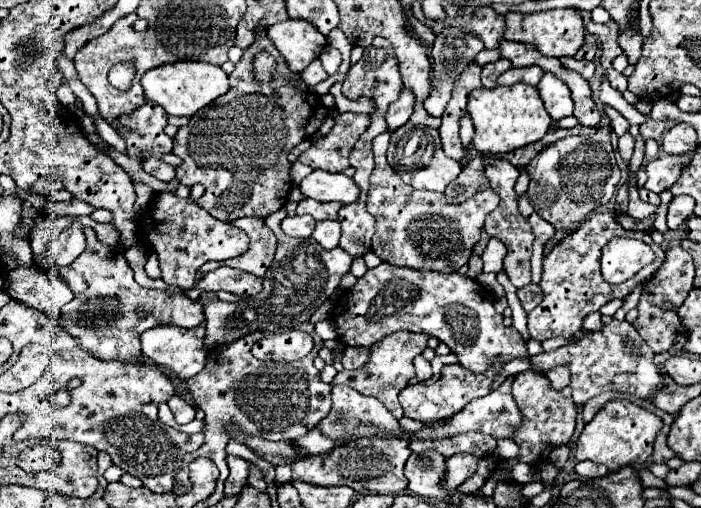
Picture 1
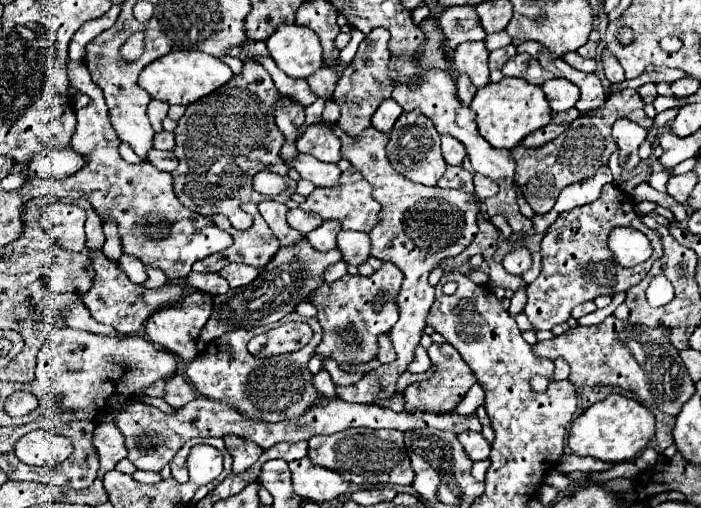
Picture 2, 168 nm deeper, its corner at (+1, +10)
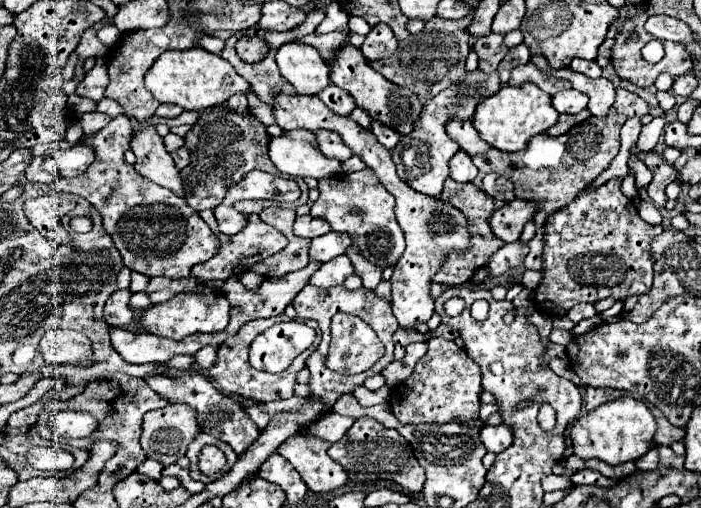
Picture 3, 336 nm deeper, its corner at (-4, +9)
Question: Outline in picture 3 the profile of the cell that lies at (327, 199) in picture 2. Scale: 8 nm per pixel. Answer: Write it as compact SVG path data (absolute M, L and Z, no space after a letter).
M365 168L353 174L337 174L319 180L319 200L311 206L311 216L323 218L335 232L347 232L357 242L359 254L381 270L395 266L405 250L405 236L395 220L395 200L377 180L373 170Z

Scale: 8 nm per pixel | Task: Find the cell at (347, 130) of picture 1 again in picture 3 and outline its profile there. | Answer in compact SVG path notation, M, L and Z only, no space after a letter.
M319 130L317 132L317 142L319 142L319 150L327 156L327 158L335 158L339 162L347 160L353 152L345 146L345 142L341 140L341 136L337 132L329 132L329 130Z

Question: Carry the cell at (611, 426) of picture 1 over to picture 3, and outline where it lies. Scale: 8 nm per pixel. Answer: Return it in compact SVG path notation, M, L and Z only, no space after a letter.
M617 398L577 418L571 428L573 454L581 460L603 460L607 464L623 464L641 458L653 446L653 434L657 430L651 410L635 398Z

